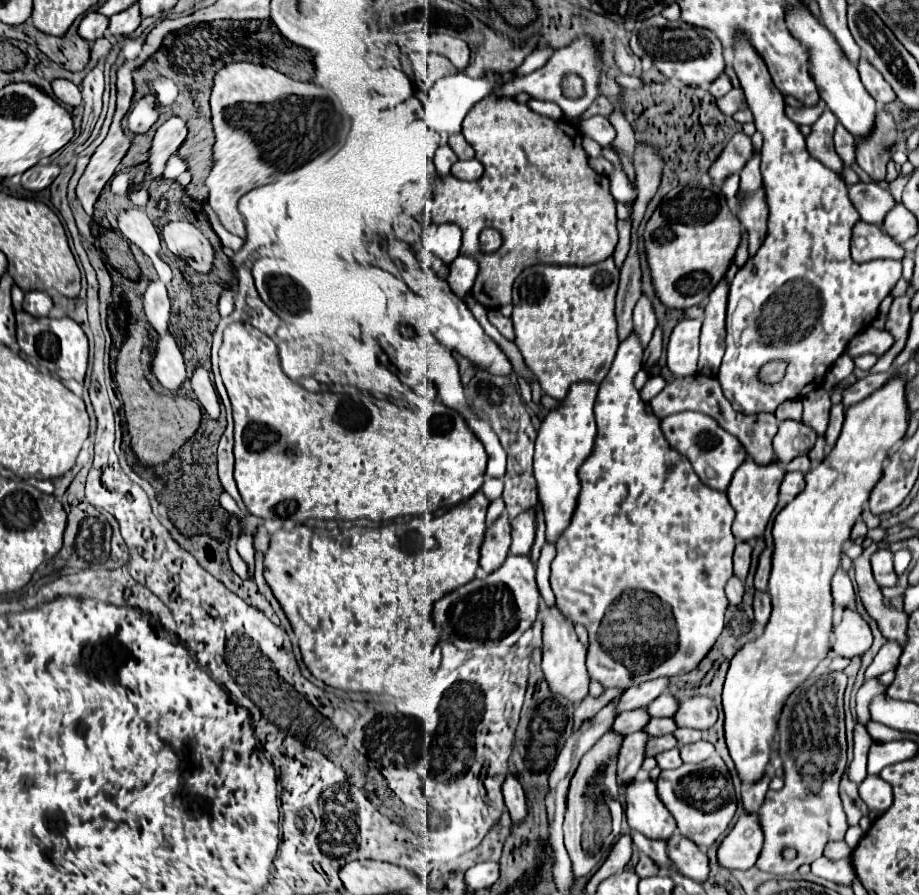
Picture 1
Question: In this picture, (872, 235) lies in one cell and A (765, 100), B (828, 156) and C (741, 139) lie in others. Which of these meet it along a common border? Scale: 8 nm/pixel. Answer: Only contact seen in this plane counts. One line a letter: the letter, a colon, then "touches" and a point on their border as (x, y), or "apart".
A: touches (865, 261)
B: apart
C: apart

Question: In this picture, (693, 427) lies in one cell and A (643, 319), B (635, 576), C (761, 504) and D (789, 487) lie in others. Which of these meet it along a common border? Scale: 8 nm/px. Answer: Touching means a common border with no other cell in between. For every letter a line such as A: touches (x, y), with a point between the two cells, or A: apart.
A: apart
B: touches (689, 461)
C: touches (735, 472)
D: apart

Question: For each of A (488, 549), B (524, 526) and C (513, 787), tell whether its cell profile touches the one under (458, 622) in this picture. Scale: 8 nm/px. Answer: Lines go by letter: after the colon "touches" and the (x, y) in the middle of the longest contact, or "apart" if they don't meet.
A: touches (500, 565)
B: touches (518, 555)
C: apart

